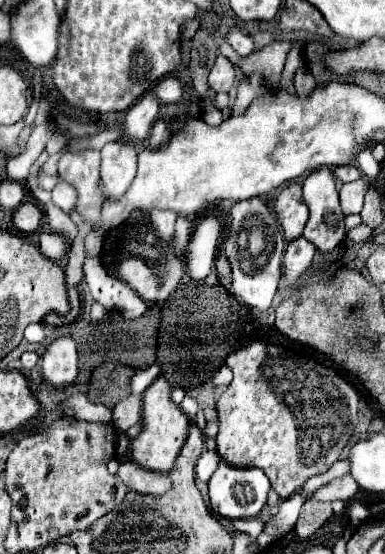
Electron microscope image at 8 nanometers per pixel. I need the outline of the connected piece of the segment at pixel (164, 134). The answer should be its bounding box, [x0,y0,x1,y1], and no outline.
[148,120,172,148]

